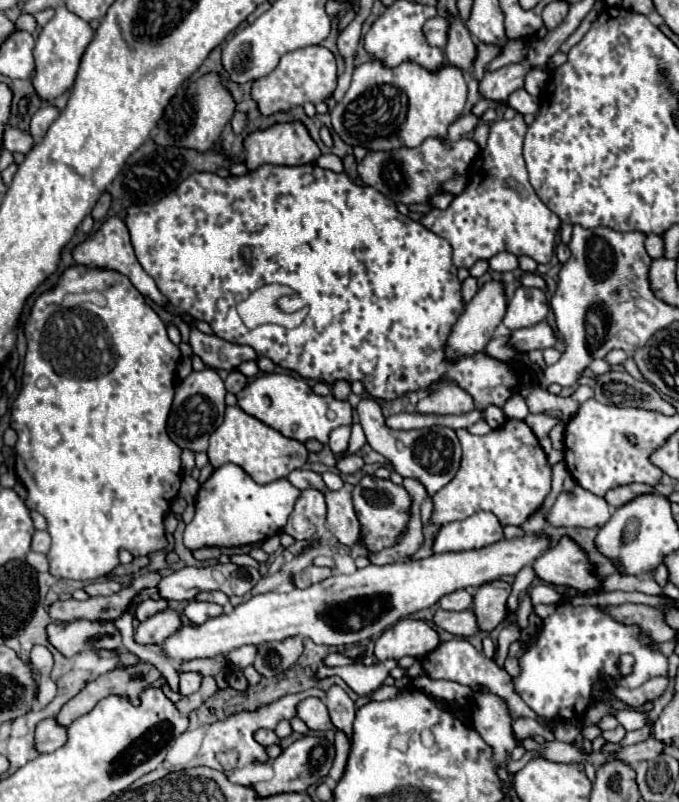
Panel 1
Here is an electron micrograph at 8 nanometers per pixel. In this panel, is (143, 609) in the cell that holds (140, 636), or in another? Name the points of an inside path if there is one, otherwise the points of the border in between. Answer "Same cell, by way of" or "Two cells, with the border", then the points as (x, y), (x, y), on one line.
Two cells, with the border (140, 621), (145, 621), (147, 618), (150, 618), (151, 616), (157, 614), (157, 612), (168, 610), (170, 607)

